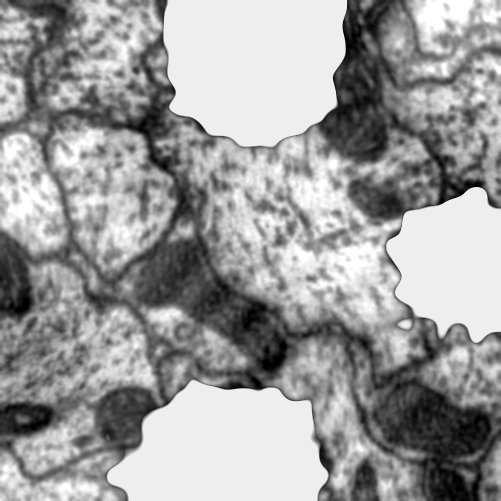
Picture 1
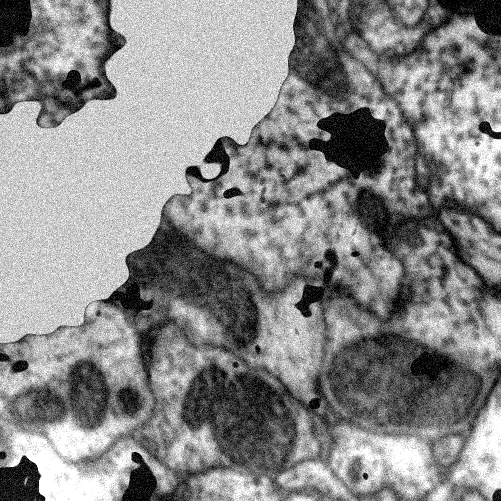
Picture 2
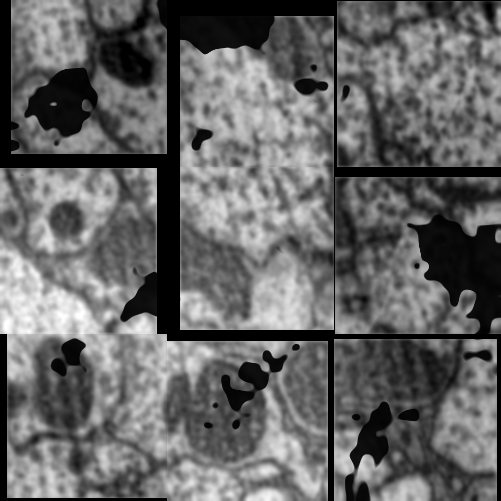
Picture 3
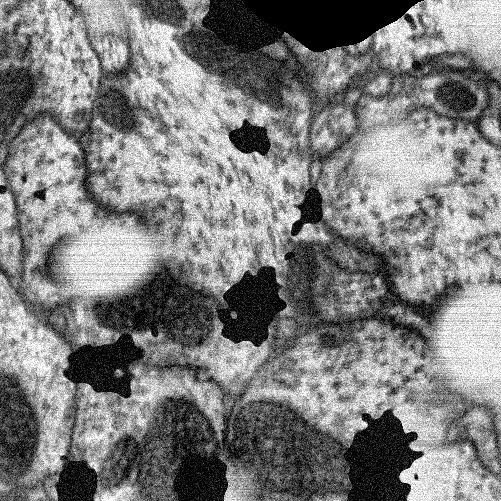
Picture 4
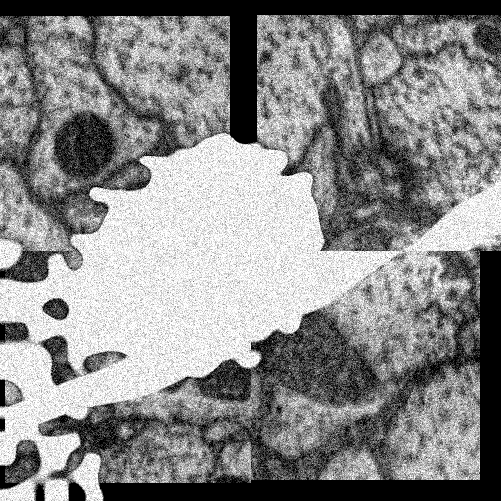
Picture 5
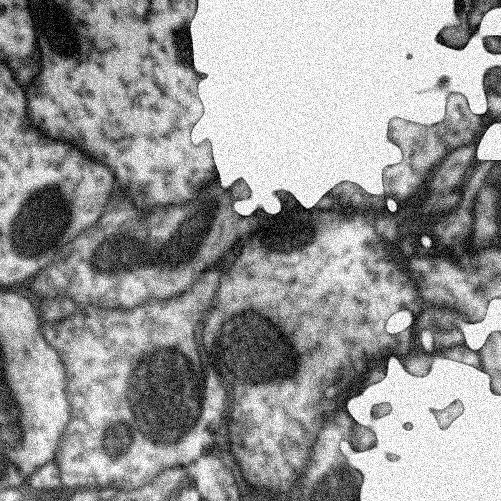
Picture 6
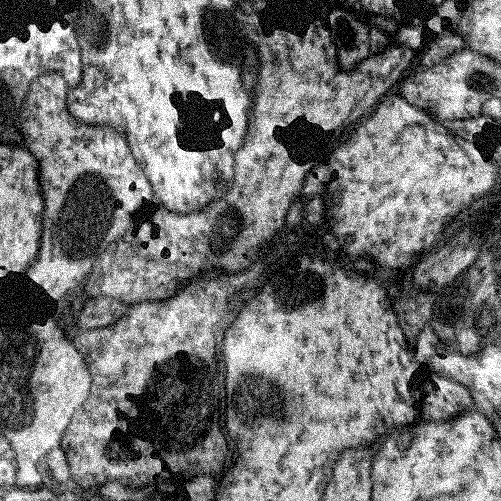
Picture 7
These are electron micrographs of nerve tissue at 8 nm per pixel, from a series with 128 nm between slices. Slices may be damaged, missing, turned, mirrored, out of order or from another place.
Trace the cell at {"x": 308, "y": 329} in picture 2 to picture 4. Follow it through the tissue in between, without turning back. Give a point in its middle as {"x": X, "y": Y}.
{"x": 128, "y": 310}

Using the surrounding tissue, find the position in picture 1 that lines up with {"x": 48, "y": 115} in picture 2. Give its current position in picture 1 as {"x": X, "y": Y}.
{"x": 76, "y": 124}

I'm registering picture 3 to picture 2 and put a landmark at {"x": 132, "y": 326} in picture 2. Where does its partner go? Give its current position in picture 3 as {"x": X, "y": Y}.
{"x": 101, "y": 320}

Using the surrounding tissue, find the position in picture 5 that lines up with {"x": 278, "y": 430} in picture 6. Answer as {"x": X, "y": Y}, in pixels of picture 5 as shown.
{"x": 305, "y": 423}

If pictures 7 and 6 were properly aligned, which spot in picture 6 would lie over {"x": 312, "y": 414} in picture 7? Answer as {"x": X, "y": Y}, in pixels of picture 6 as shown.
{"x": 288, "y": 340}

